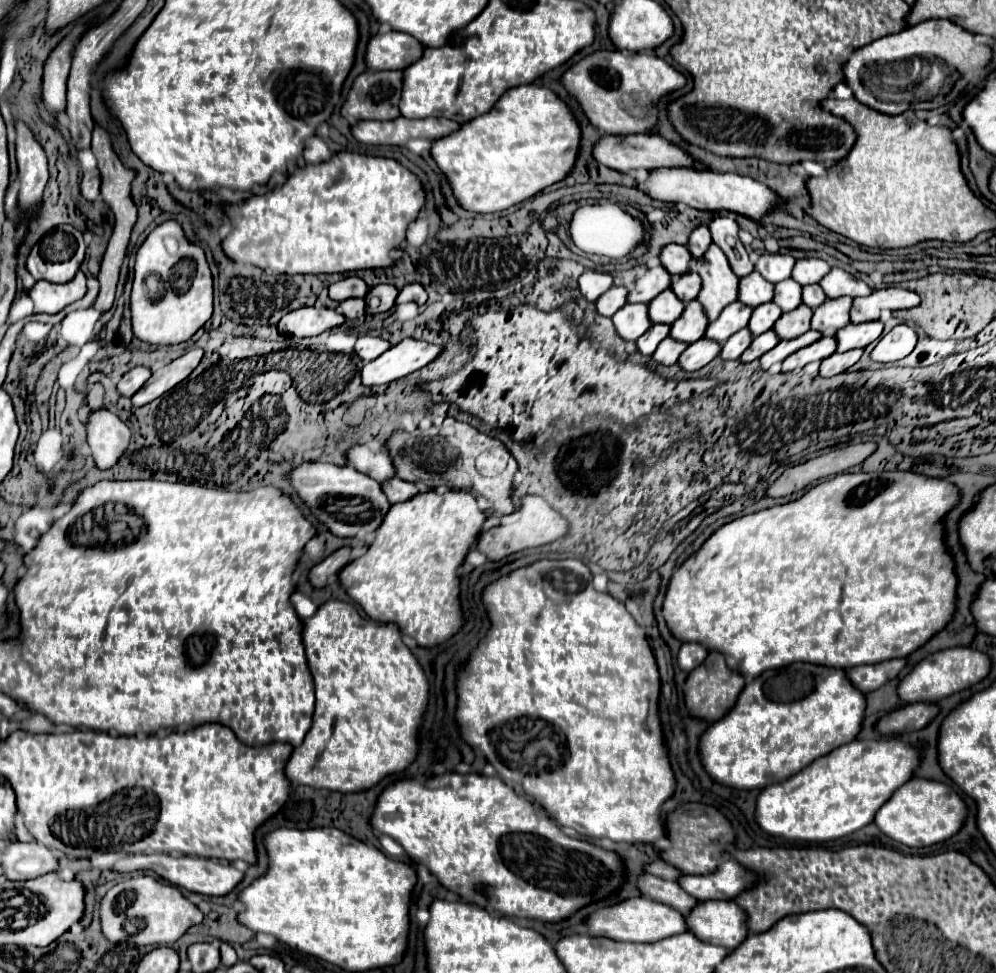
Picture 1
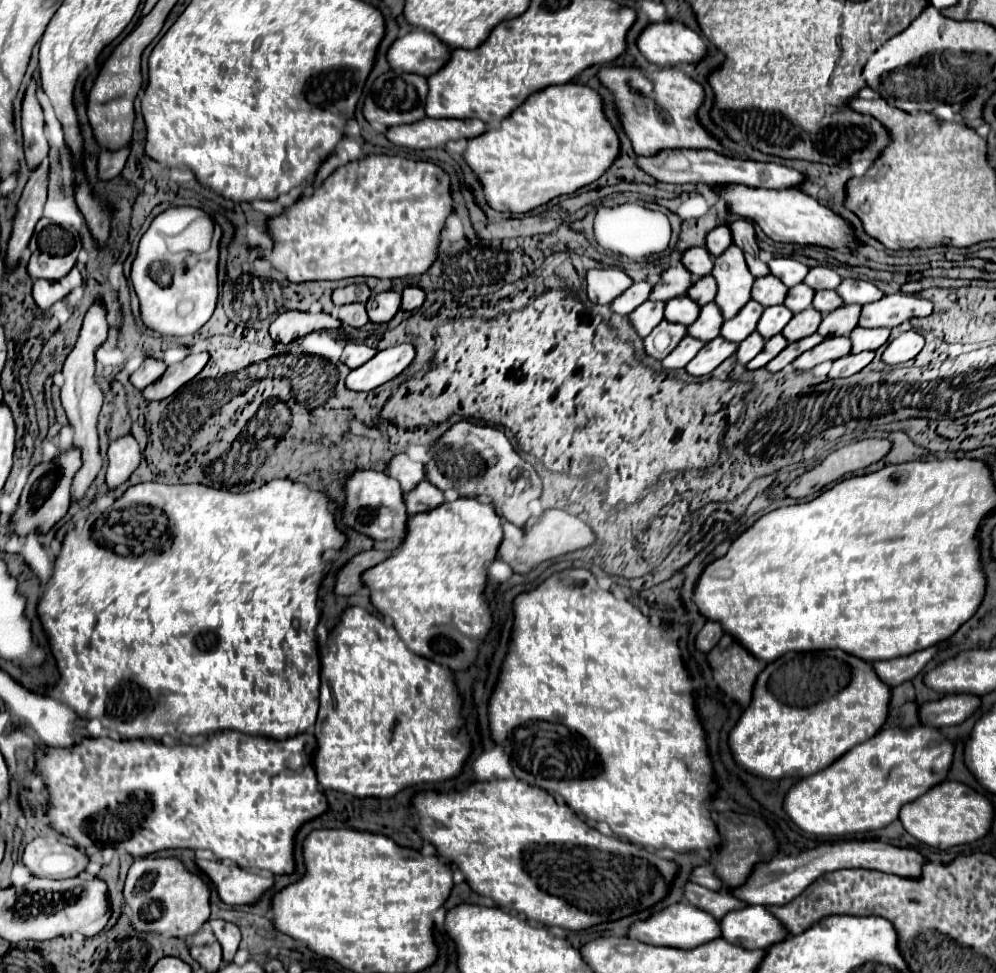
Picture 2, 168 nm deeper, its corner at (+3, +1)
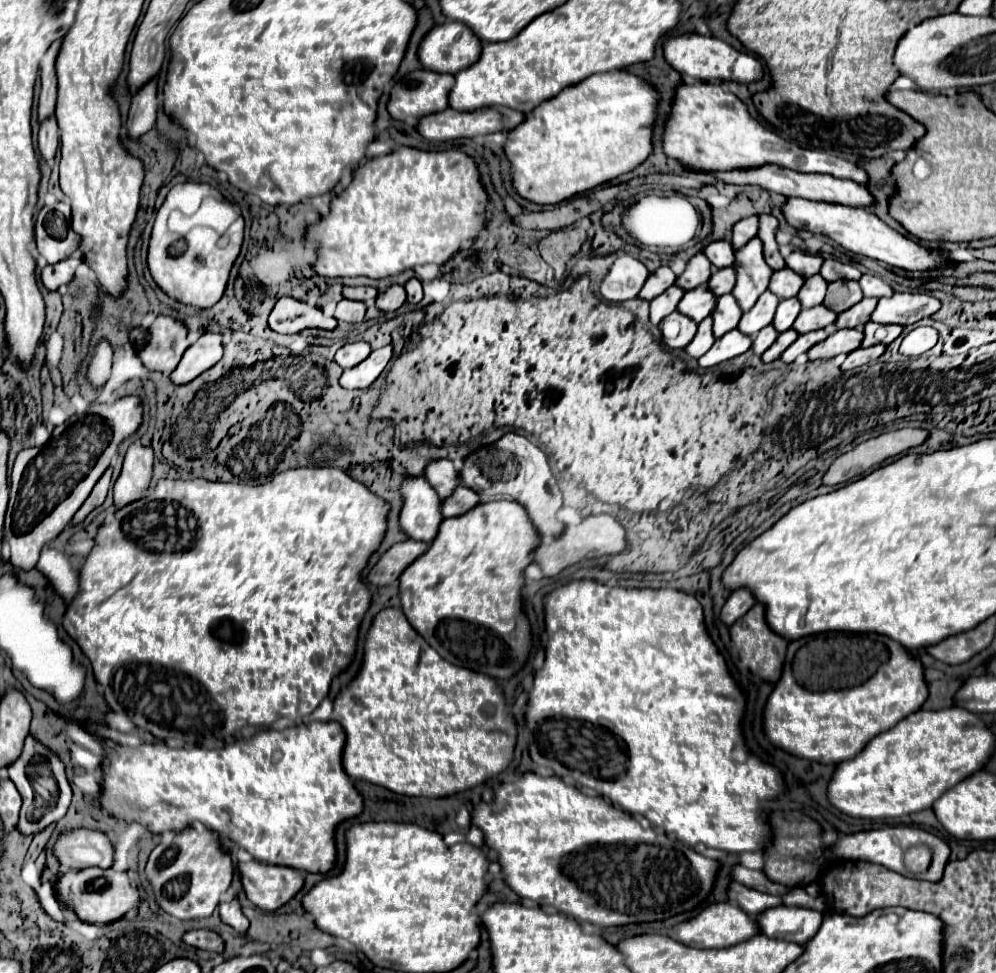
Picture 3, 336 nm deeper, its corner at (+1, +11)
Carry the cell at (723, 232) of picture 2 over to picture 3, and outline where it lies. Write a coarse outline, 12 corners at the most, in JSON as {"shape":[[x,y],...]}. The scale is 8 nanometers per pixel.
{"shape":[[755,215],[735,223],[733,239],[735,249],[741,249],[757,237]]}

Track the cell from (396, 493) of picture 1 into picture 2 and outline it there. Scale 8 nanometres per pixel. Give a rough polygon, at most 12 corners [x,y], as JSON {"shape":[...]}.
{"shape":[[423,481],[403,493],[407,513],[421,513],[445,503],[435,485]]}

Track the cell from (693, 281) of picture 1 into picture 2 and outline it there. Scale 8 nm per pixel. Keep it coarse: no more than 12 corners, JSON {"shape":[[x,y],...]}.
{"shape":[[711,275],[699,277],[687,297],[699,305],[713,301],[717,283]]}

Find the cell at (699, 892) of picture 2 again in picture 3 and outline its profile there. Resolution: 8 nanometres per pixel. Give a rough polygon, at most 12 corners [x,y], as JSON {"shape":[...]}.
{"shape":[[733,883],[729,901],[749,915],[783,905],[779,897]]}

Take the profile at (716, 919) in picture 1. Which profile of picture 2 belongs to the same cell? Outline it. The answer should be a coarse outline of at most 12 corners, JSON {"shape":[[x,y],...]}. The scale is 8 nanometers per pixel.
{"shape":[[761,905],[719,919],[721,937],[767,949],[787,937]]}

